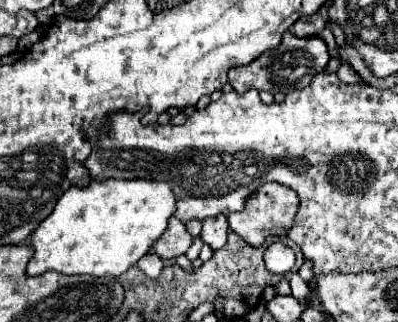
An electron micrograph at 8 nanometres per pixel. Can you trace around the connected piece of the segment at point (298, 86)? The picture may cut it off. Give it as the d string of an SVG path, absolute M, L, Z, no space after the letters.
M290 32L284 34L282 38L282 44L276 48L276 50L270 50L270 52L264 52L260 58L252 60L250 64L246 66L236 66L228 72L228 82L234 86L234 90L238 94L244 94L248 92L250 88L256 88L256 90L266 90L266 92L272 92L272 94L290 94L292 90L302 90L306 88L312 78L326 68L330 60L330 54L328 54L328 46L322 38L298 38Z

